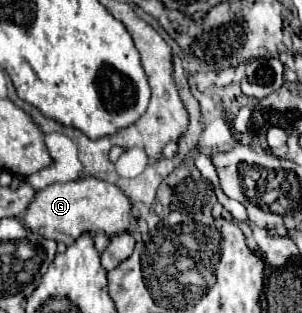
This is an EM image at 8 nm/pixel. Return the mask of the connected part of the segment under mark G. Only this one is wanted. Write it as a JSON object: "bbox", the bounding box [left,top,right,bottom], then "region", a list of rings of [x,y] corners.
{"bbox":[23,177,137,245],"region":[[[85,177],[69,183],[53,183],[47,189],[37,191],[35,199],[23,215],[23,225],[27,229],[65,245],[75,243],[85,231],[89,231],[91,235],[105,233],[107,237],[127,233],[131,231],[135,221],[137,219],[131,213],[129,197],[117,185],[101,181],[97,177]]]}

